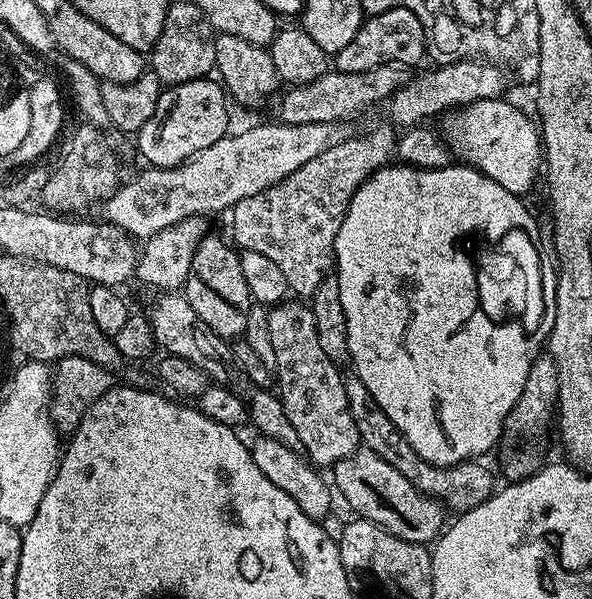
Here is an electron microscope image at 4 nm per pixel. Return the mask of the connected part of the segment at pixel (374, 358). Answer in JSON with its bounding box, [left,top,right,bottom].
[334,165,544,467]

